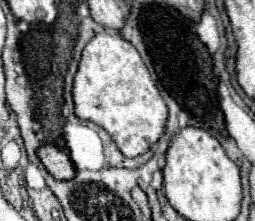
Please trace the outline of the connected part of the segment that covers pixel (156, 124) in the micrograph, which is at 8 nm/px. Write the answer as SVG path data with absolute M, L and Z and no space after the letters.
M101 32L83 48L77 74L73 78L75 116L89 120L109 132L117 148L135 158L159 140L167 120L167 106L149 76L139 52L119 34Z

